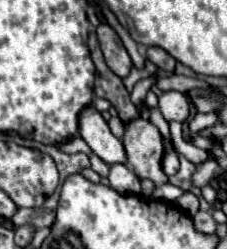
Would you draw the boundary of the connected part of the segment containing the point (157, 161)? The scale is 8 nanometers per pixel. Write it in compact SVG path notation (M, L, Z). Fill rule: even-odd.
M141 117L129 121L121 141L127 153L127 163L133 167L139 179L151 179L155 185L167 183L169 177L161 165L163 137L151 121Z

